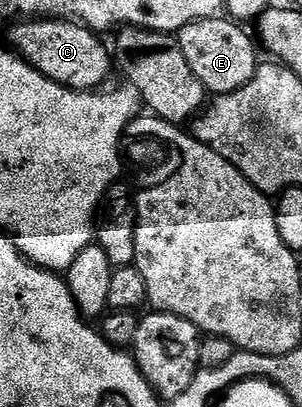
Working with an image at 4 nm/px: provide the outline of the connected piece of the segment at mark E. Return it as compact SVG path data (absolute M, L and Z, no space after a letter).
M215 16L201 18L177 31L178 46L184 52L184 60L188 60L192 72L196 72L196 80L200 80L211 95L234 94L252 80L259 68L259 47L255 39L250 39L238 26L241 25L229 17Z

